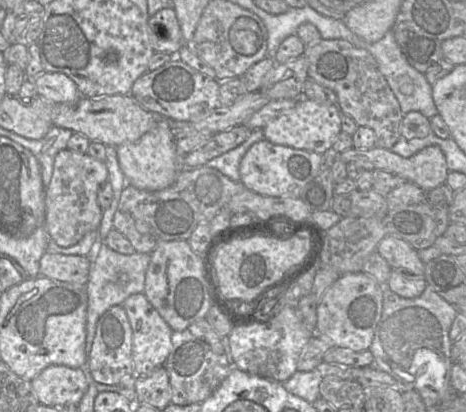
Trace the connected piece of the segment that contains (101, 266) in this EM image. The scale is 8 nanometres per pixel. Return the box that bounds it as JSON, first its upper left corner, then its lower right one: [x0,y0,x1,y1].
[86,244,150,351]

